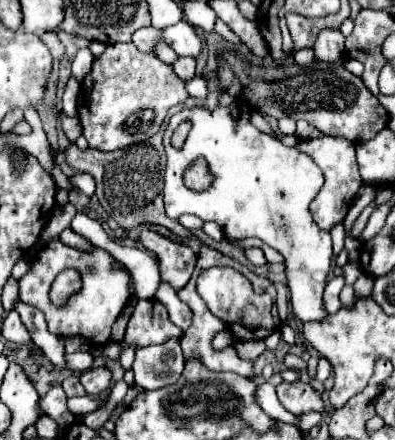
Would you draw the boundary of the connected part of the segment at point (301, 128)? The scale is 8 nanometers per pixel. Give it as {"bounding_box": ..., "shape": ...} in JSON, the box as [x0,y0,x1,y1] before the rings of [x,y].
{"bounding_box":[295,120,322,139],"shape":[[[299,120],[296,122],[295,135],[300,139],[311,139],[321,136],[322,132],[317,130],[317,128],[309,124],[307,121]]]}

